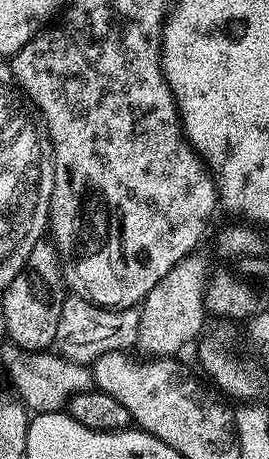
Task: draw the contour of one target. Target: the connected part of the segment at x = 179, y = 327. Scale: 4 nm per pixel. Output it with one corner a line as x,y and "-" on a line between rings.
192,253
177,261
153,289
144,297
138,308
139,329
137,332
137,347
140,352
151,357
175,357
186,343
200,338
203,327
205,308
203,302
207,293
209,270
207,259
200,253

